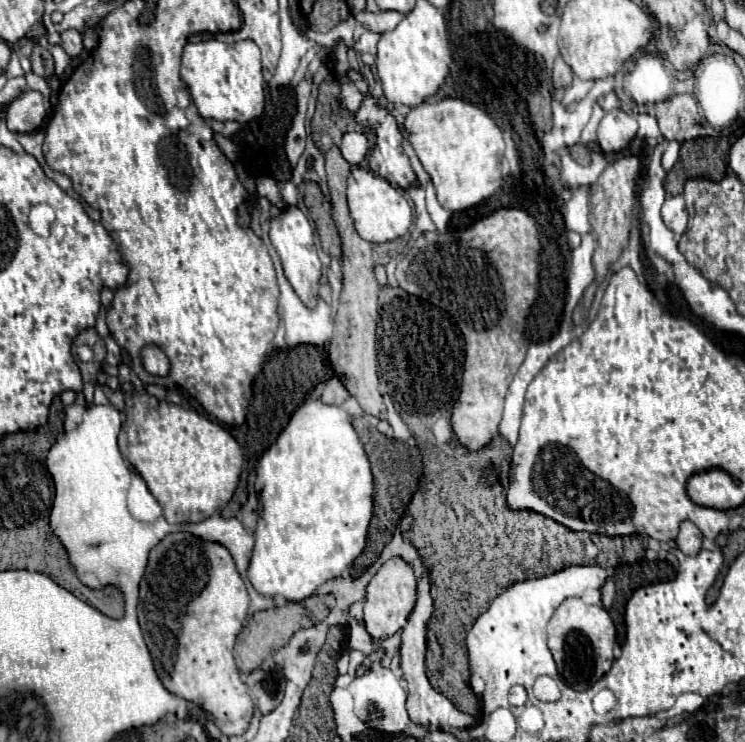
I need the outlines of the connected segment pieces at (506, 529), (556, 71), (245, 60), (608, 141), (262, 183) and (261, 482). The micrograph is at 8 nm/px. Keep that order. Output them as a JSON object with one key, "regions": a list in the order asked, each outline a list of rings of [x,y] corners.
{"regions":[[[[419,431],[415,437],[423,455],[423,509],[417,511],[417,505],[409,505],[403,515],[405,521],[399,523],[401,535],[419,551],[431,575],[435,609],[429,629],[437,635],[443,649],[441,677],[457,689],[451,691],[451,701],[457,709],[475,715],[479,711],[479,699],[469,687],[465,635],[479,613],[517,581],[545,577],[571,565],[597,565],[599,551],[597,547],[589,549],[589,543],[585,543],[587,533],[569,531],[533,511],[511,511],[507,507],[505,495],[511,445],[503,437],[495,437],[485,449],[475,453],[465,451],[455,437],[441,447],[437,447],[433,433]]],[[[555,57],[555,63],[553,63],[553,87],[555,89],[567,89],[573,81],[573,71],[571,67],[561,59],[561,57]]],[[[221,41],[187,43],[183,51],[181,77],[191,91],[191,99],[205,119],[217,121],[241,121],[247,123],[263,113],[263,73],[261,53],[253,41],[237,41],[233,45]]],[[[613,109],[607,111],[605,117],[601,119],[597,141],[605,153],[613,153],[627,147],[635,135],[637,135],[637,119],[623,113],[621,109]]],[[[259,175],[259,177],[257,177],[257,195],[267,197],[267,199],[269,199],[273,205],[277,205],[279,209],[285,207],[285,201],[283,201],[281,195],[279,195],[279,189],[277,189],[277,185],[275,185],[275,179],[269,177],[269,175]]],[[[317,399],[303,403],[277,441],[261,457],[255,489],[259,489],[261,507],[247,577],[259,595],[281,595],[287,601],[303,601],[325,581],[349,573],[367,539],[373,511],[373,475],[351,419],[341,407],[325,405]]]]}

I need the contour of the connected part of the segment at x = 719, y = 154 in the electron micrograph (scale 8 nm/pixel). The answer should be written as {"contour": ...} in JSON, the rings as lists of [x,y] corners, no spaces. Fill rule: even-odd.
{"contour":[[[698,137],[681,145],[681,161],[687,177],[707,177],[719,181],[725,177],[729,159],[729,141],[725,137]]]}

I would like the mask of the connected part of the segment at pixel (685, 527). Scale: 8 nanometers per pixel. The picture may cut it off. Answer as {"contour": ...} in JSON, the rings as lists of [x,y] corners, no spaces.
{"contour":[[[683,521],[681,523],[681,531],[675,539],[677,547],[685,553],[685,555],[697,555],[701,551],[701,543],[703,543],[703,535],[699,531],[699,527],[691,521]]]}

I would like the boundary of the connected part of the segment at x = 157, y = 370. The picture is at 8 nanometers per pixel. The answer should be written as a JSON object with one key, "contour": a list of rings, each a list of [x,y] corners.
{"contour":[[[149,345],[149,347],[143,349],[141,355],[143,355],[143,365],[145,365],[145,369],[147,369],[149,373],[161,375],[161,377],[169,373],[169,361],[165,359],[165,355],[163,355],[161,349]]]}

